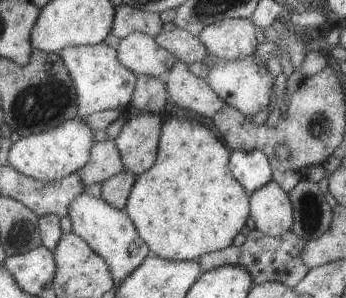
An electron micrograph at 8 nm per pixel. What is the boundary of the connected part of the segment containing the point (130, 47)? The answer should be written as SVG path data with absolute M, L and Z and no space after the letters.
M137 31L120 40L116 55L119 64L136 75L157 77L161 81L176 61L167 49L155 44L154 38Z

